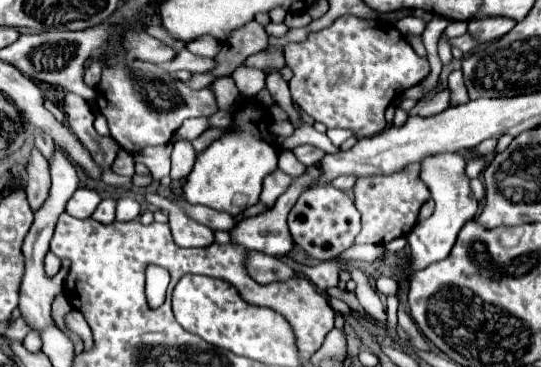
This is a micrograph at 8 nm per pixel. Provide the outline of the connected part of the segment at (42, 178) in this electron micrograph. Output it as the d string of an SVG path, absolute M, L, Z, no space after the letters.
M33 149L29 159L29 171L25 177L25 193L33 211L41 209L41 205L49 197L49 187L51 187L49 163L37 149Z

